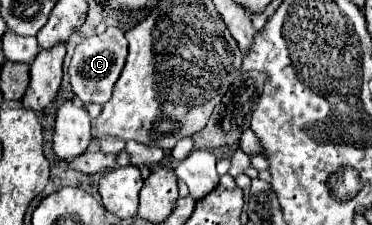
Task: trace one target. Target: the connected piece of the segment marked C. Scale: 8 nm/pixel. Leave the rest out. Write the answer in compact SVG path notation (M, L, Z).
M108 26L106 32L100 36L84 38L76 46L72 62L70 62L70 82L72 82L74 94L84 104L88 104L88 102L106 104L112 98L112 88L114 88L116 80L120 78L120 72L126 62L126 54L128 54L128 42L124 38L124 30L120 30L116 26Z

